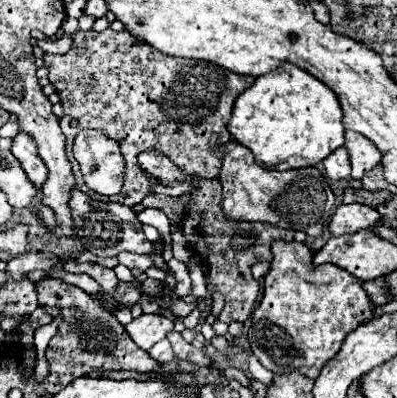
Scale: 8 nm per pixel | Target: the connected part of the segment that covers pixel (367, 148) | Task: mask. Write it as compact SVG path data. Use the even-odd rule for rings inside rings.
M345 132L345 148L351 156L351 178L361 180L365 172L369 172L373 166L381 162L381 150L369 142L369 138L357 134L357 132Z

